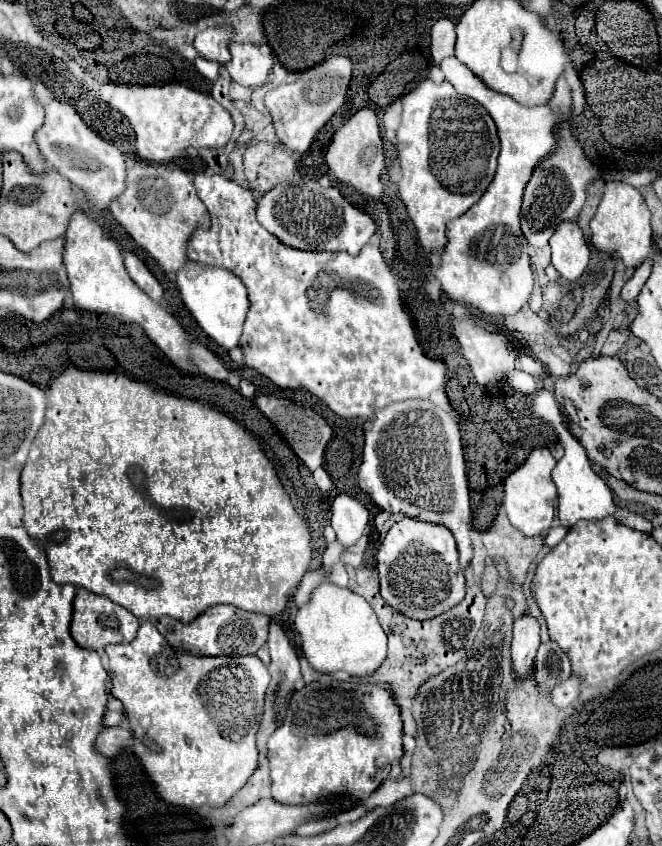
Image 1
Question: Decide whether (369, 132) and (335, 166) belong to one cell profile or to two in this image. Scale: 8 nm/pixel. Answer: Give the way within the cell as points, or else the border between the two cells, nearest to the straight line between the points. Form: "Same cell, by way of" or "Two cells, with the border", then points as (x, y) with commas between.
Same cell, by way of (353, 153)

